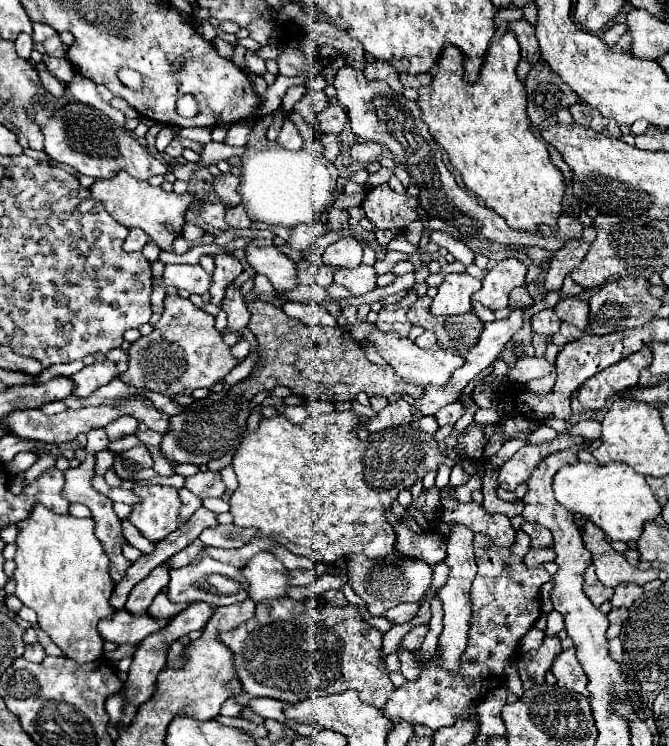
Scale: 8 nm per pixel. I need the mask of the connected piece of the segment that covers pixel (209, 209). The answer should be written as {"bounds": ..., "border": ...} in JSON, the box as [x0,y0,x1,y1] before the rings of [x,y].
{"bounds":[200,202,228,230],"border":[[[200,202],[200,214],[202,214],[202,220],[214,228],[220,228],[220,230],[228,230],[226,222],[224,222],[224,204],[210,204],[210,202]]]}

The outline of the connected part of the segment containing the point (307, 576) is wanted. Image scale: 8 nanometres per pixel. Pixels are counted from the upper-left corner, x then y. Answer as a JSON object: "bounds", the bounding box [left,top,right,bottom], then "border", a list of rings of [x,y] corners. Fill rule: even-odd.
{"bounds":[289,570,315,586],"border":[[[293,570],[289,572],[291,576],[290,584],[294,586],[307,586],[315,578],[315,570]]]}

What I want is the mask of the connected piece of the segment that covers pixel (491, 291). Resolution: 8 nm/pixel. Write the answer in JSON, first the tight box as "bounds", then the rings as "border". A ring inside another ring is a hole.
{"bounds":[472,258,526,310],"border":[[[506,258],[488,270],[482,280],[482,288],[474,292],[472,300],[480,302],[488,310],[500,310],[508,306],[508,296],[516,286],[524,286],[526,266],[516,258]]]}

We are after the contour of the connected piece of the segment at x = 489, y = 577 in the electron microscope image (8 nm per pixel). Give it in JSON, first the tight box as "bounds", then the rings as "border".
{"bounds":[390,530,552,730],"border":[[[518,530],[516,542],[510,548],[500,548],[482,534],[474,536],[474,554],[476,554],[476,564],[478,564],[478,574],[472,584],[474,618],[470,620],[468,632],[470,646],[462,654],[462,666],[456,676],[438,668],[438,664],[432,658],[428,662],[428,666],[420,672],[420,678],[416,682],[408,682],[408,684],[396,688],[396,692],[392,694],[394,704],[390,704],[390,708],[402,708],[402,716],[406,716],[406,720],[410,720],[410,724],[424,724],[424,726],[430,726],[432,730],[438,730],[444,726],[452,726],[458,718],[470,718],[470,706],[474,706],[478,702],[480,694],[484,694],[486,690],[492,688],[492,678],[500,678],[498,684],[504,682],[504,664],[512,660],[510,656],[518,654],[522,636],[540,618],[542,614],[540,588],[552,578],[543,567],[526,568],[522,564],[522,558],[526,556],[528,550],[530,550],[530,536],[526,536],[526,532],[522,532],[522,530]]]}

